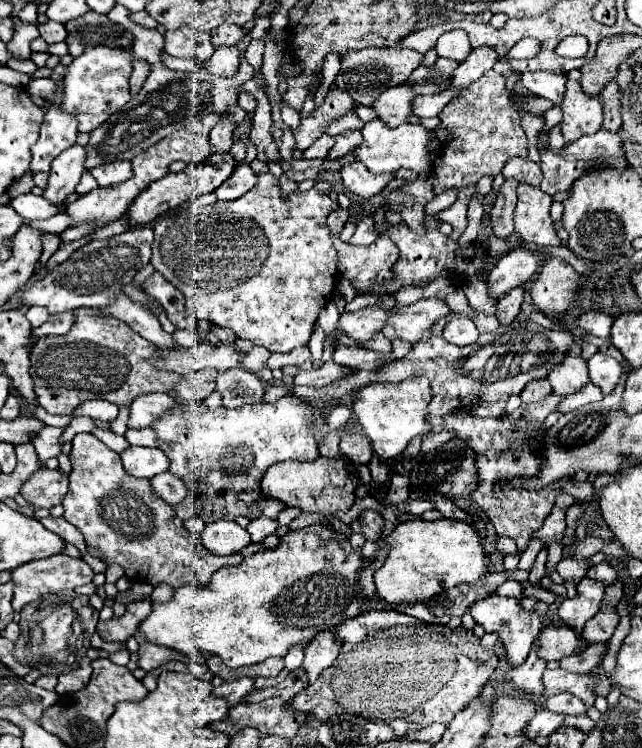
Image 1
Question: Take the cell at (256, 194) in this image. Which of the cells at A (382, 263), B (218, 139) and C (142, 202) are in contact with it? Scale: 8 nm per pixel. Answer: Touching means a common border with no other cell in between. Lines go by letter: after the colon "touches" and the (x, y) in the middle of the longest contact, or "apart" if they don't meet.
A: touches (337, 256)
B: apart
C: touches (169, 210)

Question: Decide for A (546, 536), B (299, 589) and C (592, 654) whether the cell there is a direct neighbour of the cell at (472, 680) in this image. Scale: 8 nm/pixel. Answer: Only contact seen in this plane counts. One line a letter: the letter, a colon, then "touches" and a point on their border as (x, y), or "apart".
A: apart
B: touches (347, 619)
C: apart

